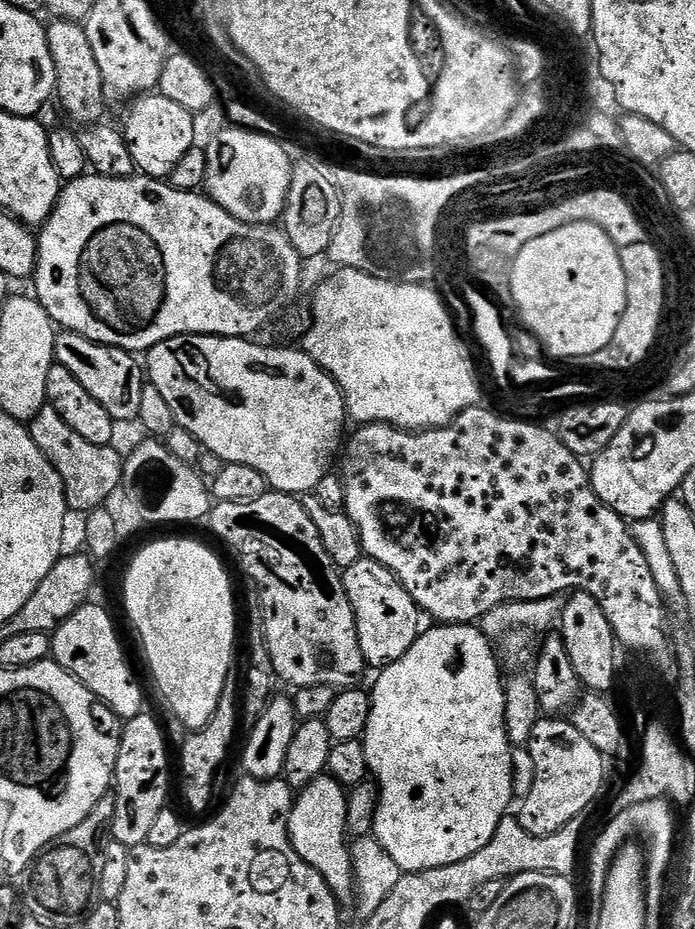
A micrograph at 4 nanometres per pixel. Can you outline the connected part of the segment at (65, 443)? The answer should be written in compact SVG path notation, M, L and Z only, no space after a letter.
M45 406L30 422L30 431L34 438L34 446L42 450L44 457L58 470L58 474L64 483L64 493L69 509L73 513L87 514L95 508L105 507L115 492L121 487L124 479L125 457L120 456L116 446L94 446L94 442L86 442L82 434L74 434L66 422L50 406Z

